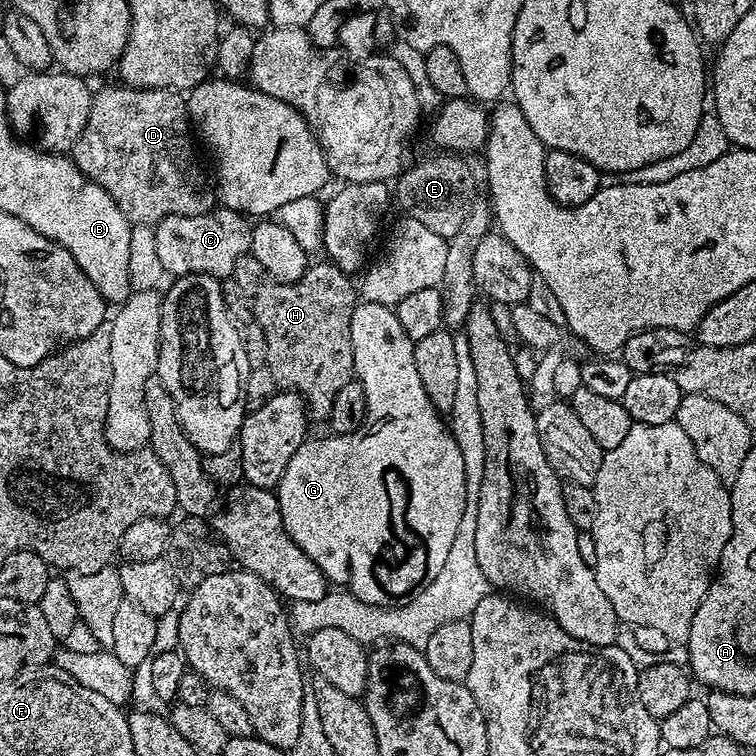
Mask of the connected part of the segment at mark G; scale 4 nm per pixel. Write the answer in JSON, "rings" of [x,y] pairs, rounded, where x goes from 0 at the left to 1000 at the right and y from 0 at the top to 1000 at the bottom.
{"rings":[[[472,401],[468,415],[463,421],[463,452],[468,463],[468,497],[481,507],[484,516],[484,534],[487,550],[481,561],[471,571],[459,571],[451,577],[433,574],[425,582],[403,581],[399,590],[384,606],[384,616],[378,616],[378,627],[373,627],[370,639],[364,647],[366,659],[370,660],[373,675],[373,690],[399,722],[399,728],[418,745],[440,774],[454,775],[459,782],[467,783],[479,796],[505,802],[507,804],[528,804],[529,800],[553,791],[574,765],[579,765],[585,747],[595,722],[601,717],[601,706],[606,706],[606,690],[611,690],[611,675],[616,675],[616,616],[611,616],[611,595],[606,593],[606,585],[598,577],[597,565],[590,560],[589,552],[569,532],[563,524],[563,516],[558,516],[558,500],[553,500],[553,489],[548,489],[548,474],[545,472],[545,456],[548,451],[532,437],[526,427],[522,411],[511,402]]]}

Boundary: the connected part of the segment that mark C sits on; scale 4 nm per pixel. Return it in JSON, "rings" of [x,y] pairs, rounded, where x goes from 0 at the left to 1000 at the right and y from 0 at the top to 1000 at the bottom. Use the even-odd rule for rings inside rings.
{"rings":[[[295,272],[261,286],[221,286],[205,298],[209,343],[229,366],[266,360],[287,368],[306,366],[310,347],[329,337],[333,327],[333,296],[320,280]]]}

